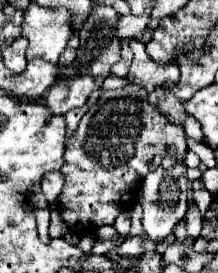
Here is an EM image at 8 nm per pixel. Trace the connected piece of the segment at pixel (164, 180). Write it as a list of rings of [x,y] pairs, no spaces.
[[[177,162],[177,166],[163,168],[159,166],[155,172],[147,174],[139,188],[139,204],[143,206],[143,228],[147,236],[161,244],[167,236],[171,236],[175,224],[185,218],[187,212],[187,166],[185,162]]]

